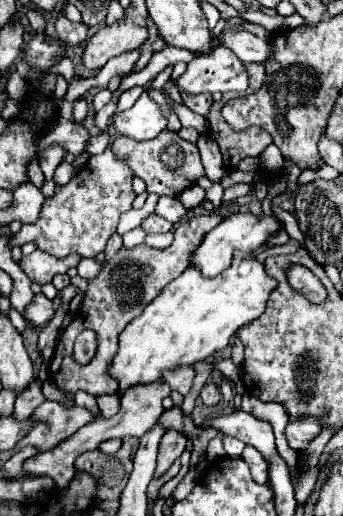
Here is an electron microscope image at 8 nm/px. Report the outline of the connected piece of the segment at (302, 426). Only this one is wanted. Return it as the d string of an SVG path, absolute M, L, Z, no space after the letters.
M300 418L286 426L286 438L290 448L302 452L316 436L320 434L320 426L314 418Z

